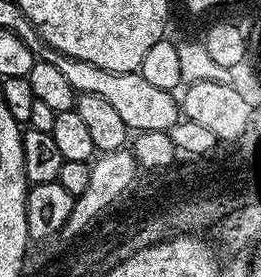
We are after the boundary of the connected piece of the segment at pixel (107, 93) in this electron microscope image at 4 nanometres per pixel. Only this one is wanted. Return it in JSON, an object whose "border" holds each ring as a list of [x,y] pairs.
{"border":[[[47,48],[45,58],[61,75],[65,82],[76,94],[97,94],[101,99],[110,102],[115,107],[117,115],[125,121],[125,126],[132,133],[140,132],[165,132],[170,133],[174,124],[181,119],[181,104],[178,99],[174,100],[171,92],[161,90],[161,86],[152,86],[145,82],[140,72],[110,72],[101,70],[101,66],[93,66],[89,62],[74,60],[72,56],[61,54],[56,48]]]}

